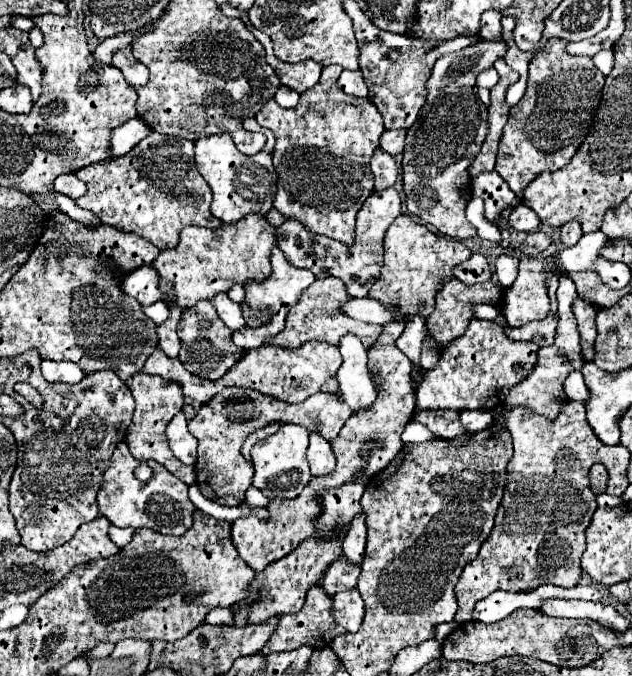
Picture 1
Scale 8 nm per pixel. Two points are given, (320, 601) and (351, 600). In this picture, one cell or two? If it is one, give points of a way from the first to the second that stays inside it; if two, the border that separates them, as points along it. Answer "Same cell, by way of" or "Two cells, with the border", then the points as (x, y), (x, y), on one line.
Two cells, with the border (333, 596), (333, 615), (335, 616), (337, 623), (339, 623), (339, 625), (342, 625), (346, 629), (346, 632)

